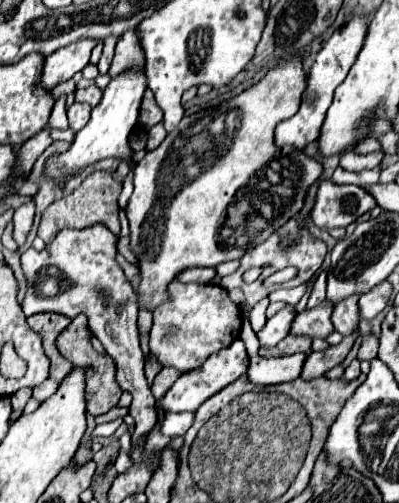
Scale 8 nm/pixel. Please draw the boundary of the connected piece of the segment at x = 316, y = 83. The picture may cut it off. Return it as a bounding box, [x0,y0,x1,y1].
[276,16,370,148]

